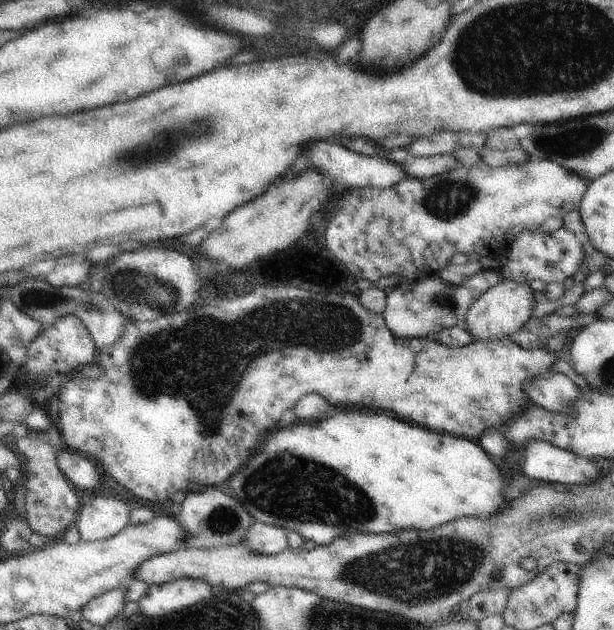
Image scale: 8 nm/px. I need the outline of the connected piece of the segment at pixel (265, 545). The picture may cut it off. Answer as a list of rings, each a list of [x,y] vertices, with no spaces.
[[[256,520],[243,541],[255,554],[273,555],[287,548],[288,531],[287,528]]]

